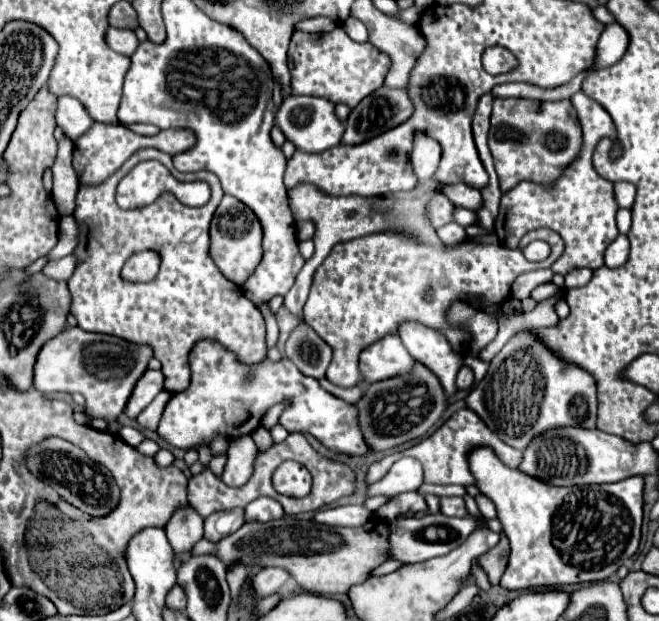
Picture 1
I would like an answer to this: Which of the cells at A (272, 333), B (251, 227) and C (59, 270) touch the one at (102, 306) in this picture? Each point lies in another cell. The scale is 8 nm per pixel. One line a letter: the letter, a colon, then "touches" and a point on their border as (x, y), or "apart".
A: touches (265, 327)
B: touches (209, 244)
C: touches (75, 266)

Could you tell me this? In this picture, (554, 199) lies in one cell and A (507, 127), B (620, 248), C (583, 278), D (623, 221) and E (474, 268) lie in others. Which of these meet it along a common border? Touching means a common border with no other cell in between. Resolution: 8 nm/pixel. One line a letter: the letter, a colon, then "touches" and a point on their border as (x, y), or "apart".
A: touches (571, 160)
B: touches (606, 249)
C: touches (579, 268)
D: touches (615, 221)
E: touches (533, 231)

